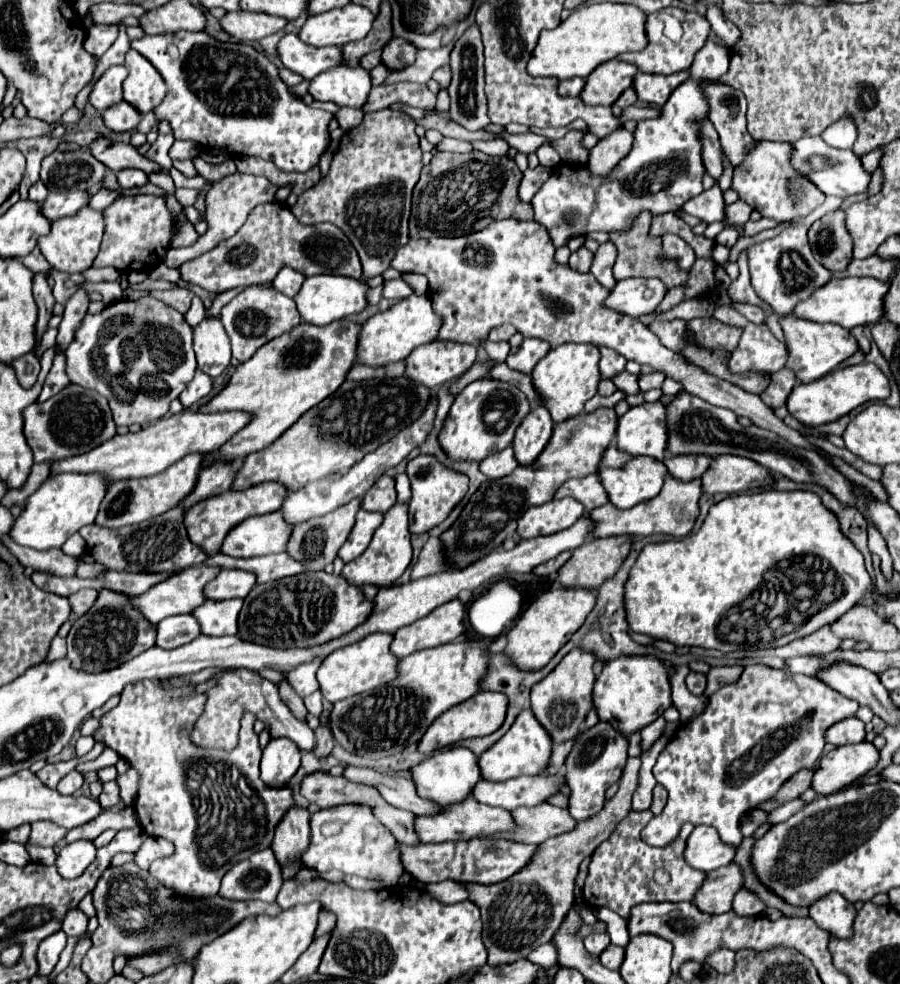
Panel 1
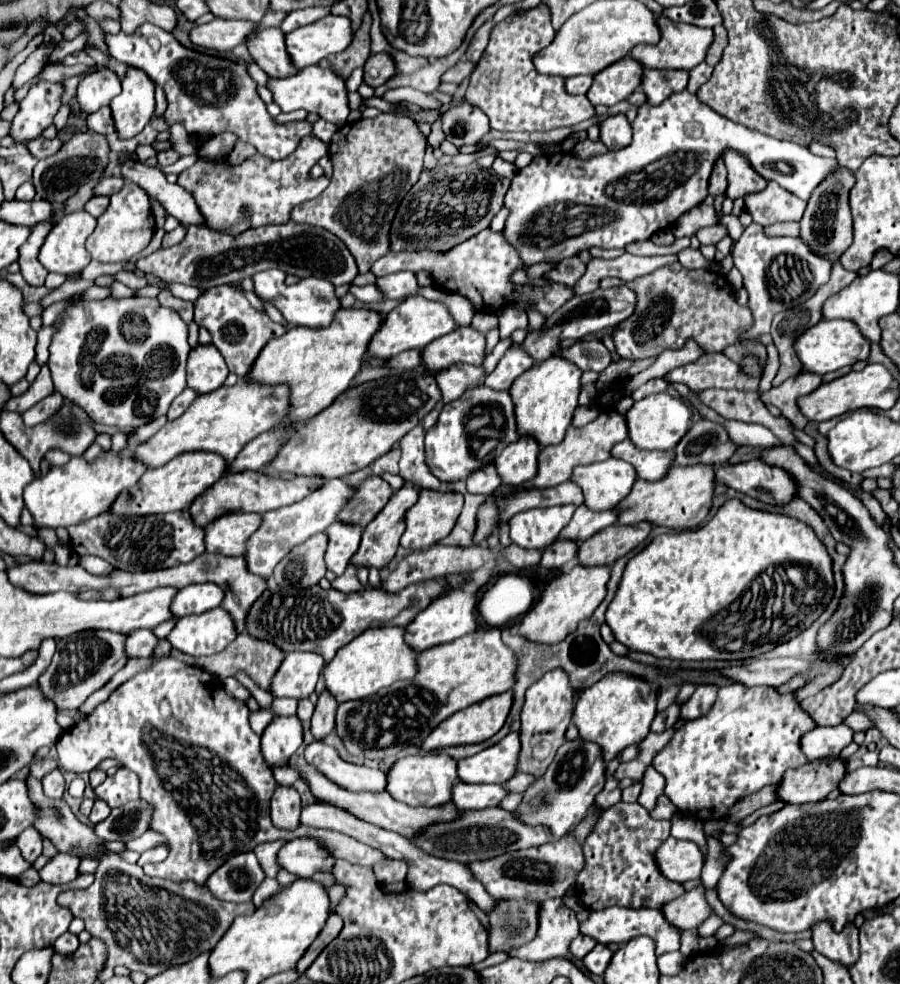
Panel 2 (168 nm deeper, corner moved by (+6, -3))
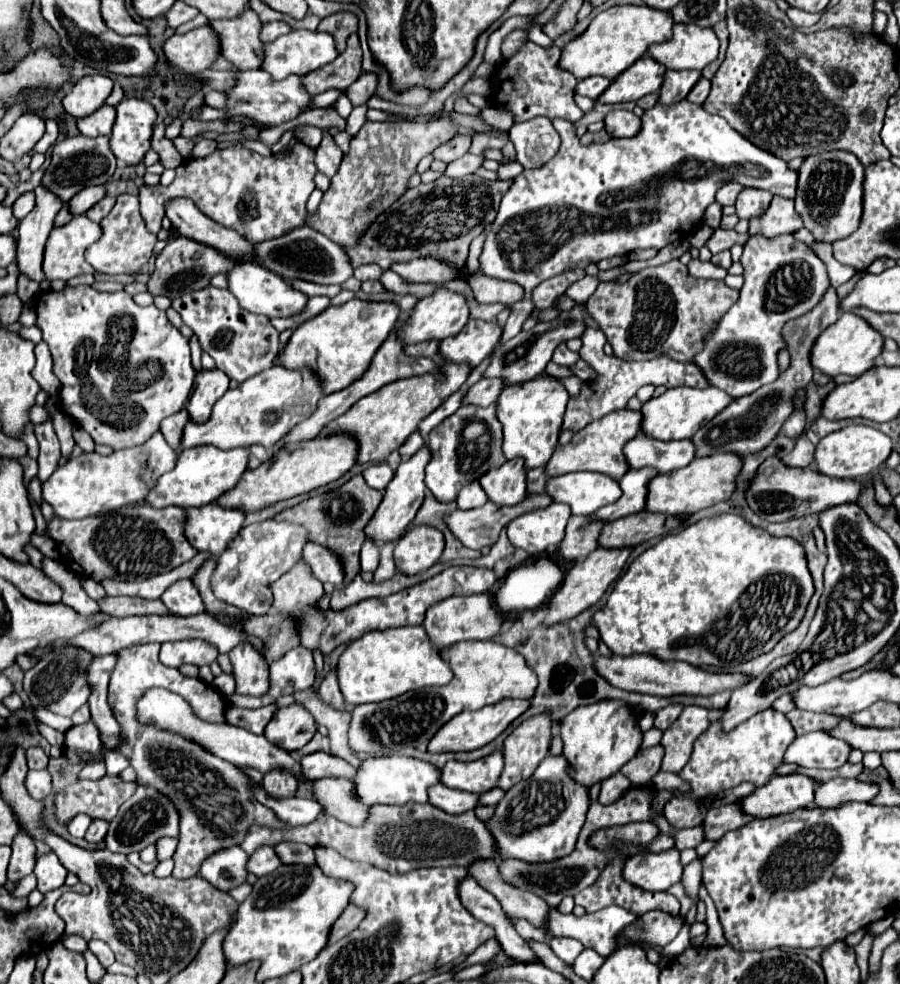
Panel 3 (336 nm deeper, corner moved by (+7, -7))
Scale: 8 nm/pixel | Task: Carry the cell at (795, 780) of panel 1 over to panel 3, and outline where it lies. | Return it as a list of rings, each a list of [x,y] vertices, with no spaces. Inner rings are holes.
[[[736,803],[722,805],[716,809],[708,809],[708,815],[702,823],[704,827],[704,839],[706,841],[718,841],[724,833],[738,829],[740,825],[746,825],[752,817],[746,815]]]

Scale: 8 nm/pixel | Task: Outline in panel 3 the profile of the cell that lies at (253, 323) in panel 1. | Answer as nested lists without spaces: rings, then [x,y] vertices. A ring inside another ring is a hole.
[[[208,285],[204,289],[180,295],[172,301],[172,307],[194,331],[202,345],[202,351],[206,351],[216,361],[216,367],[224,371],[230,379],[242,383],[274,365],[274,359],[280,349],[280,333],[272,327],[268,317],[240,309],[238,301],[228,289],[216,289]]]

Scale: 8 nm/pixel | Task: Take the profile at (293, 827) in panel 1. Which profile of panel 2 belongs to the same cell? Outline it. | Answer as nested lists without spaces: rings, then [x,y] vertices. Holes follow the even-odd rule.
[[[277,787],[271,799],[271,821],[279,829],[293,831],[299,827],[301,815],[301,799],[293,787]]]

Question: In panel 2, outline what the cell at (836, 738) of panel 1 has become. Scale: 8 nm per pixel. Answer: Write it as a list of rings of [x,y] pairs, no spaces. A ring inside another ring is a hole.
[[[843,723],[835,727],[815,727],[809,735],[803,735],[801,747],[809,761],[839,755],[853,741],[853,731]]]

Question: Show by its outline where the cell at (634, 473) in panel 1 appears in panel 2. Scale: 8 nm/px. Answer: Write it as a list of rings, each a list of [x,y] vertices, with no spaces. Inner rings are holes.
[[[613,457],[601,463],[575,467],[571,475],[571,481],[581,487],[585,495],[585,505],[591,511],[613,509],[631,493],[635,479],[635,469],[629,467],[629,463]]]

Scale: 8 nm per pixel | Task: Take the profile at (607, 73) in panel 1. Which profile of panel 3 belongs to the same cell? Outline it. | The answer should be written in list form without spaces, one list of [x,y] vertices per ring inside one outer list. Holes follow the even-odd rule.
[[[642,57],[634,63],[634,67],[628,67],[622,75],[618,75],[618,79],[612,81],[612,85],[608,87],[608,91],[604,91],[604,95],[598,97],[600,103],[624,103],[624,101],[638,101],[640,97],[644,95],[650,95],[650,93],[656,93],[660,91],[662,87],[662,81],[664,81],[664,71],[666,67],[658,65],[652,57]]]

